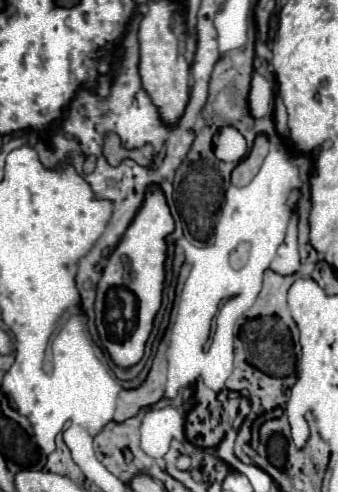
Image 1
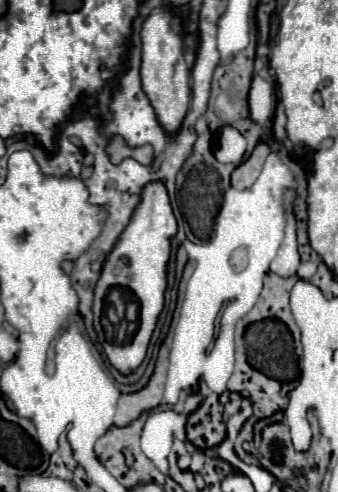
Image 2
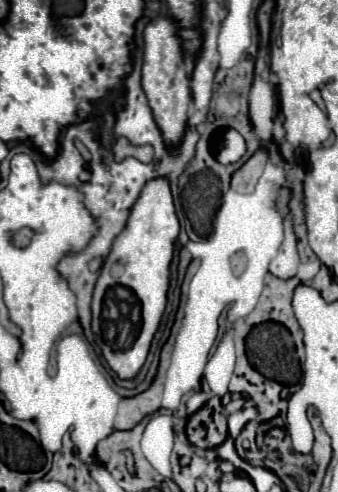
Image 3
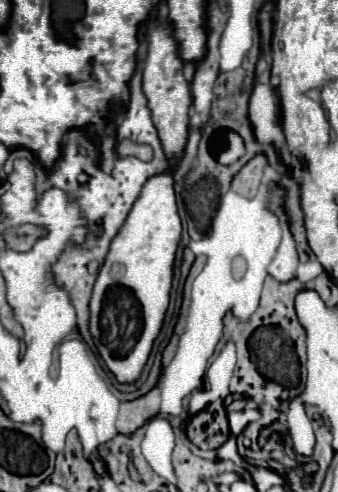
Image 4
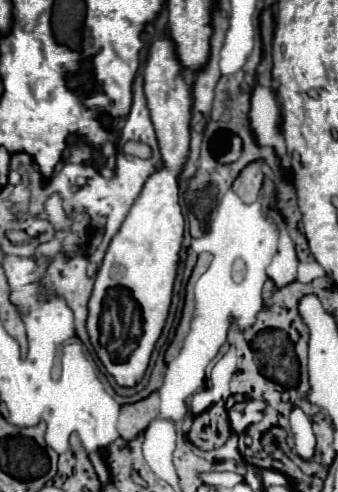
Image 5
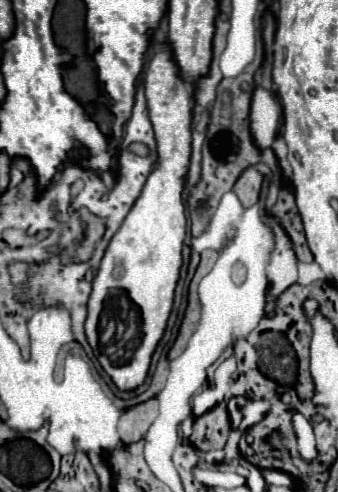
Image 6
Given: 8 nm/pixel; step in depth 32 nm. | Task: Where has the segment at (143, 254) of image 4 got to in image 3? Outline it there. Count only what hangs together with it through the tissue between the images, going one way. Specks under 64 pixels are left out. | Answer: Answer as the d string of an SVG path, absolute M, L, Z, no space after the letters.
M150 180L142 188L128 224L114 240L112 250L104 260L92 300L92 330L96 334L96 344L108 366L120 378L136 376L148 356L150 342L166 308L170 262L178 232L180 224L168 180Z

